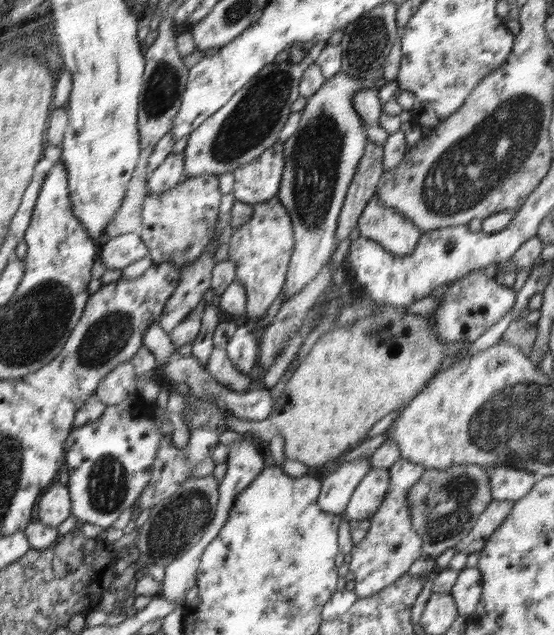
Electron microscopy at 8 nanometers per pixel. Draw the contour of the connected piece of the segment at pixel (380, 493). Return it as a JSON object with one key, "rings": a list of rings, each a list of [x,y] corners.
{"rings":[[[387,468],[370,469],[353,491],[344,514],[347,520],[371,519],[381,508],[384,496],[390,485]]]}

